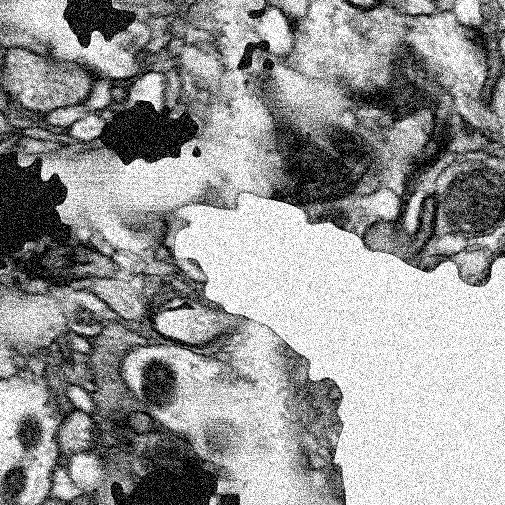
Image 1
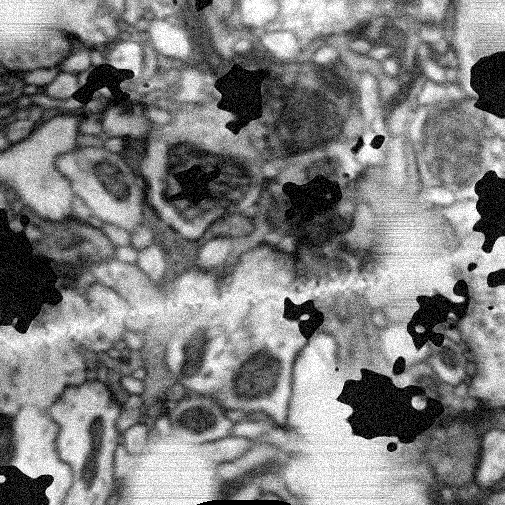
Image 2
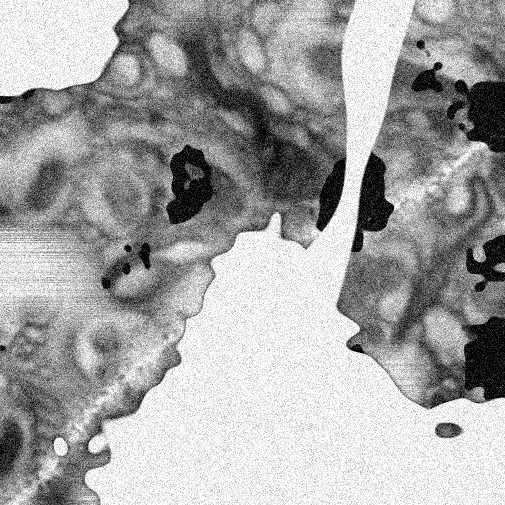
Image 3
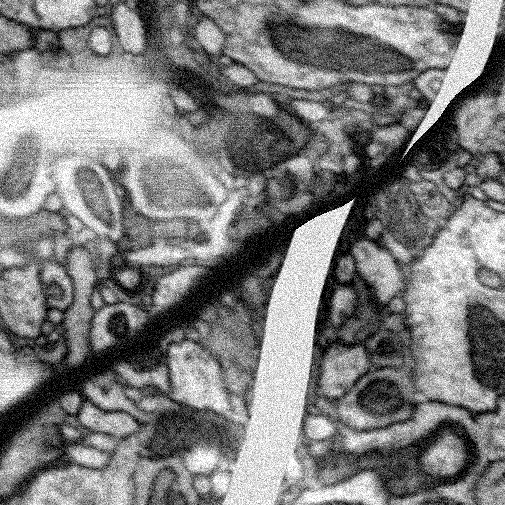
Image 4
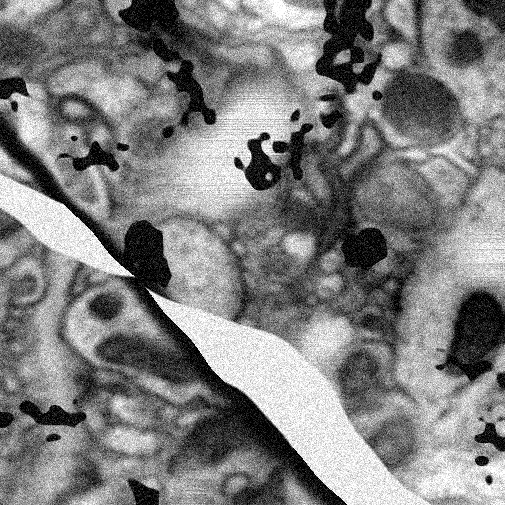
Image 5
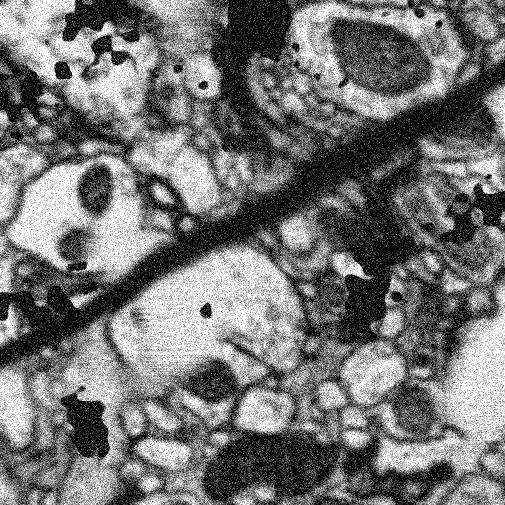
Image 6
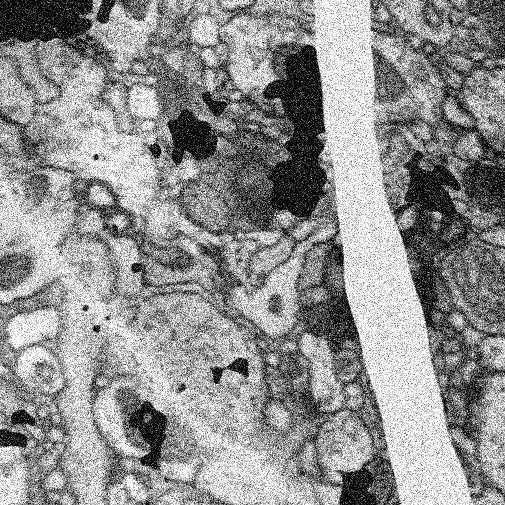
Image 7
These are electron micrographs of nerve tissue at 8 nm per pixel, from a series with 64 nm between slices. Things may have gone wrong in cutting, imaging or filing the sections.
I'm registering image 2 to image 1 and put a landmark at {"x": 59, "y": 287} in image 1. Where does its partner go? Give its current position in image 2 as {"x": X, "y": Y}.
{"x": 75, "y": 280}

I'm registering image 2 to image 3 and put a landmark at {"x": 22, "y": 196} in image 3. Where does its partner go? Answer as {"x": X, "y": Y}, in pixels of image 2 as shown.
{"x": 28, "y": 193}

